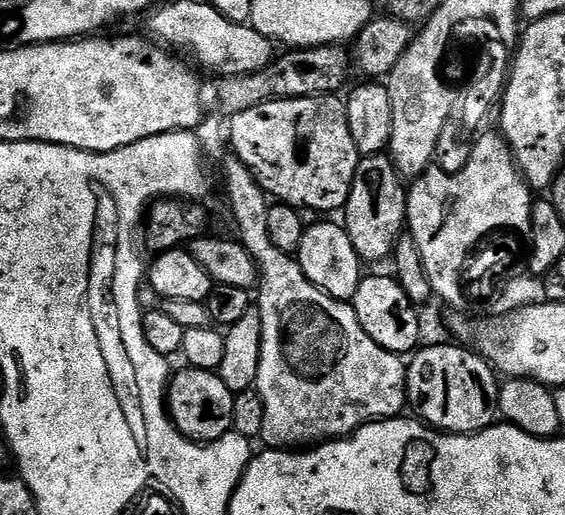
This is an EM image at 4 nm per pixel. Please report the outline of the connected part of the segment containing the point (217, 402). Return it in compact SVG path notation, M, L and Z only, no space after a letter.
M178 369L171 375L167 388L168 416L178 432L191 442L207 444L216 442L232 430L234 400L236 395L222 384L219 373L210 370Z

